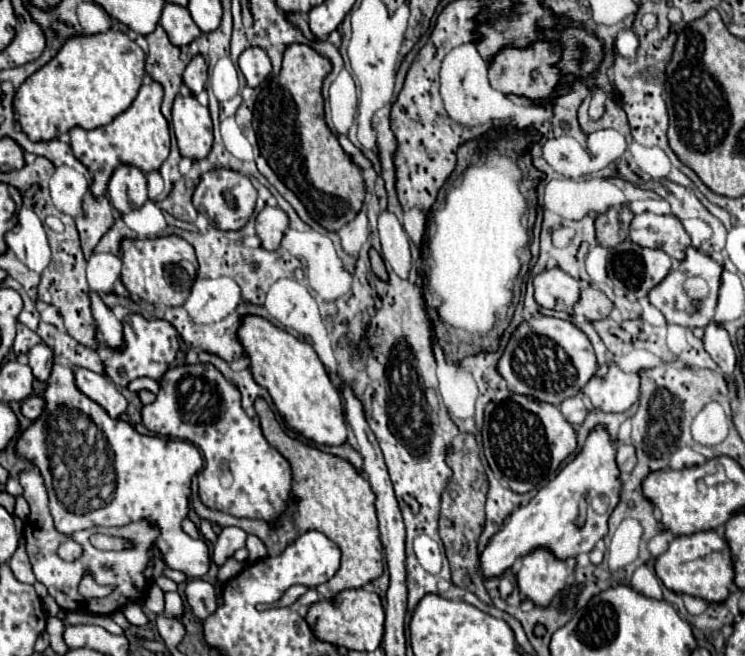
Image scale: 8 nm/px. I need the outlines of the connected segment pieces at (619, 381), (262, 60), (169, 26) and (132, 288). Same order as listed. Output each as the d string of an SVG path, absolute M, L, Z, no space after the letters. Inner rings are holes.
M609 367L605 377L593 377L583 391L595 409L623 413L639 399L639 375L623 373L619 367Z
M249 47L239 57L239 69L241 69L243 77L245 77L247 87L257 87L271 73L271 61L269 61L269 57L267 57L267 53L263 49Z
M167 3L161 15L161 27L167 31L169 41L177 47L189 45L191 41L195 41L195 37L201 35L199 27L195 25L195 21L191 19L189 11L181 5L173 5Z
M177 235L157 237L157 239L125 239L121 243L123 249L123 269L121 281L129 293L139 295L147 303L163 303L171 307L179 307L187 301L187 293L191 291L193 281L197 279L197 259L193 247Z

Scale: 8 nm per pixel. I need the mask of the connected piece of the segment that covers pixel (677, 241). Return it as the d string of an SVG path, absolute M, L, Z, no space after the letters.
M653 213L635 215L631 221L629 237L637 245L661 249L671 259L677 261L683 261L687 247L691 245L687 231L683 229L681 221L673 215L653 215Z

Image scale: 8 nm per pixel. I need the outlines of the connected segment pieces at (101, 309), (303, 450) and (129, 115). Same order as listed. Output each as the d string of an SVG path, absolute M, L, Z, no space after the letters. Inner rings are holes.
M89 293L89 297L91 297L93 317L99 325L99 333L103 337L103 343L109 345L111 349L119 349L119 345L123 345L123 325L121 325L121 321L113 315L113 311L101 301L101 297L97 293Z
M263 399L255 401L255 411L261 419L261 431L271 447L275 447L291 465L293 471L293 497L297 499L287 507L287 511L275 521L257 521L257 519L237 519L221 511L213 511L205 507L199 501L197 479L191 480L190 506L201 517L221 527L241 527L245 533L257 535L269 555L279 555L287 545L291 545L299 535L305 531L321 531L325 537L329 537L337 547L341 549L341 567L339 571L327 581L317 587L321 597L327 601L333 599L337 593L345 589L357 589L373 579L377 579L383 573L383 545L379 539L379 525L377 525L377 513L375 513L375 495L369 487L369 483L355 471L355 467L339 457L327 455L319 449L313 449L299 439L291 439L277 423L273 411ZM225 523L225 525L223 525Z
M155 81L145 83L139 89L139 95L133 101L133 105L127 111L123 111L121 115L117 115L111 123L107 123L103 127L97 127L93 131L87 131L87 129L81 129L81 127L73 127L69 131L73 155L93 175L91 191L93 191L95 197L105 195L107 183L109 183L113 171L119 165L133 165L133 167L141 169L143 173L151 173L151 171L157 171L161 167L161 163L167 159L171 133L169 133L167 119L159 111L161 99L163 99L161 85L155 83Z

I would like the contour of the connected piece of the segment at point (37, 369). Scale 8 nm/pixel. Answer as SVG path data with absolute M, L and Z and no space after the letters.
M39 343L29 351L29 363L27 363L33 371L33 377L37 381L47 381L51 375L51 367L53 367L53 351Z

